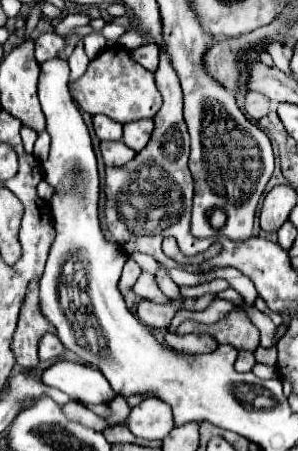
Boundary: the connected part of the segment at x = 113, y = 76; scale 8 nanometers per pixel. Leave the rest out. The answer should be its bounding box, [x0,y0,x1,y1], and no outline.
[69,45,161,123]

